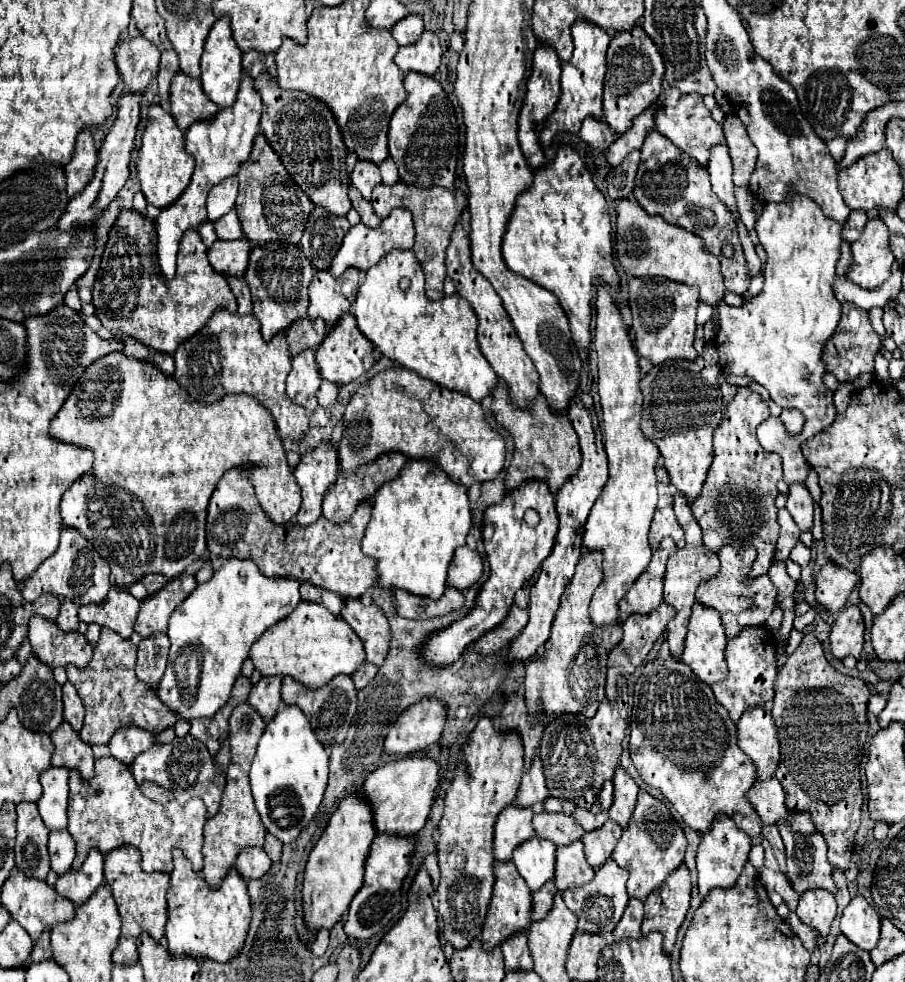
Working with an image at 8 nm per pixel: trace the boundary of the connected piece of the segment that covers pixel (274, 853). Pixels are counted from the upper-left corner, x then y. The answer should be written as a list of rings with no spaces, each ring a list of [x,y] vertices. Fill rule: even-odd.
[[[268,833],[268,837],[266,837],[264,849],[266,849],[266,853],[270,855],[270,861],[272,861],[272,863],[276,863],[276,861],[282,857],[282,843],[280,843],[276,837],[272,837],[270,833]]]

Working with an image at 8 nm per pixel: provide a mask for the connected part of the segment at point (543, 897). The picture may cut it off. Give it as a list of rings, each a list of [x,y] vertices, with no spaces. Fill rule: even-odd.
[[[548,881],[542,889],[538,889],[538,893],[532,893],[532,897],[534,897],[534,921],[542,921],[550,913],[556,893],[558,893],[558,889],[556,889],[554,881]]]

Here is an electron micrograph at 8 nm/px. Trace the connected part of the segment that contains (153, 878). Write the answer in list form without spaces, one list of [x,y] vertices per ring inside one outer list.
[[[124,845],[122,849],[114,849],[104,857],[104,883],[112,889],[112,895],[118,905],[118,913],[122,919],[122,935],[116,951],[112,953],[112,961],[118,965],[136,961],[136,941],[142,933],[154,937],[156,943],[164,937],[166,925],[166,889],[170,885],[170,877],[166,873],[142,873],[138,851]]]

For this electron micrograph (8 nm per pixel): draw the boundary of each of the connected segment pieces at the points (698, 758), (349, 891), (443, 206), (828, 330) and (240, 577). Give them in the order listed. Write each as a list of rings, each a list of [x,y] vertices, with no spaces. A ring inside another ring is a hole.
[[[658,657],[640,669],[630,717],[630,757],[642,781],[660,789],[660,793],[680,813],[682,821],[694,831],[704,833],[712,827],[716,815],[728,815],[750,837],[762,835],[762,821],[758,813],[754,811],[750,801],[746,801],[746,793],[738,791],[742,789],[740,781],[754,781],[758,779],[758,775],[754,761],[738,747],[736,723],[716,701],[710,685],[698,681],[690,667],[674,661],[672,657]]]
[[[350,793],[340,801],[324,835],[314,845],[304,871],[304,913],[312,931],[332,929],[336,921],[346,913],[352,897],[358,893],[364,881],[364,861],[370,853],[370,845],[376,837],[374,811],[358,793]]]
[[[396,183],[392,187],[378,185],[372,193],[372,207],[374,213],[380,219],[386,219],[392,209],[402,207],[408,209],[414,215],[414,227],[416,227],[416,243],[414,243],[414,255],[422,265],[422,271],[426,275],[426,295],[430,301],[442,299],[442,283],[446,279],[446,267],[444,267],[444,253],[450,241],[450,235],[454,231],[456,219],[460,217],[462,209],[466,205],[456,205],[454,191],[446,189],[412,189],[412,185]]]
[[[796,195],[794,201],[790,201],[786,205],[766,203],[762,215],[756,221],[756,231],[758,231],[758,239],[768,255],[766,267],[762,271],[764,287],[756,297],[752,297],[742,307],[730,307],[724,301],[720,301],[720,305],[718,305],[720,335],[716,335],[716,349],[720,353],[720,367],[724,371],[730,371],[740,377],[750,377],[754,383],[760,383],[762,387],[768,389],[774,403],[778,403],[780,407],[794,407],[806,417],[804,429],[796,437],[796,443],[786,445],[782,449],[784,453],[780,453],[782,463],[784,463],[784,481],[788,485],[792,485],[792,483],[804,485],[810,465],[804,463],[800,445],[802,445],[802,441],[806,441],[812,435],[820,433],[822,429],[830,427],[836,417],[836,409],[834,409],[834,401],[832,401],[834,393],[828,391],[822,381],[822,377],[826,373],[822,353],[824,353],[826,341],[834,335],[834,329],[840,321],[840,309],[842,309],[840,301],[834,297],[834,291],[832,291],[832,281],[836,277],[836,261],[840,257],[842,223],[830,221],[828,217],[824,217],[824,213],[818,211],[818,205],[814,205],[814,201],[810,201],[810,197]]]
[[[226,561],[226,565],[222,565],[222,569],[218,569],[208,583],[198,585],[194,593],[170,617],[168,639],[172,645],[164,677],[156,687],[160,701],[186,721],[214,717],[214,713],[222,709],[230,699],[230,691],[242,671],[244,661],[248,659],[252,643],[266,629],[288,617],[300,603],[298,587],[300,585],[294,585],[294,581],[270,581],[270,577],[262,577],[252,561]]]

